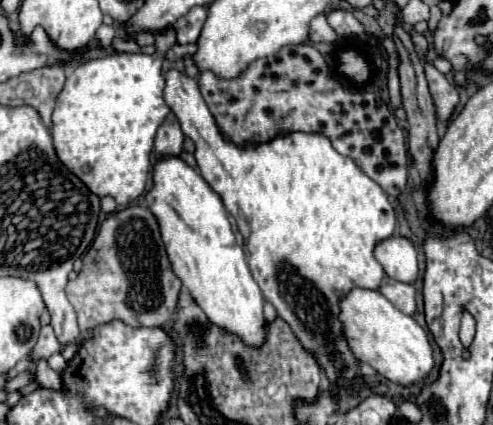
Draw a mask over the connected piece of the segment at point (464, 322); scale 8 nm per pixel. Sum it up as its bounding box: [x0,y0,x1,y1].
[459,311,476,359]

